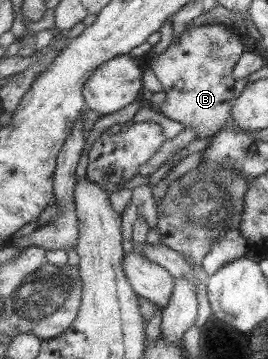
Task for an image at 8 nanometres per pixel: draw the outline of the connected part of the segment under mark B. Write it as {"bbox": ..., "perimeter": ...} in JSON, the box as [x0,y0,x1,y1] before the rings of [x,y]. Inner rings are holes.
{"bbox":[149,22,245,138],"perimeter":[[[215,22],[214,24],[203,24],[195,26],[189,23],[185,32],[179,36],[181,40],[174,40],[173,44],[149,60],[149,68],[163,86],[165,101],[160,104],[160,112],[163,116],[180,122],[184,128],[194,128],[197,138],[207,138],[216,135],[229,121],[231,114],[231,98],[233,98],[233,86],[235,77],[233,75],[235,65],[242,58],[245,46],[233,28],[225,28],[225,24]]]}

